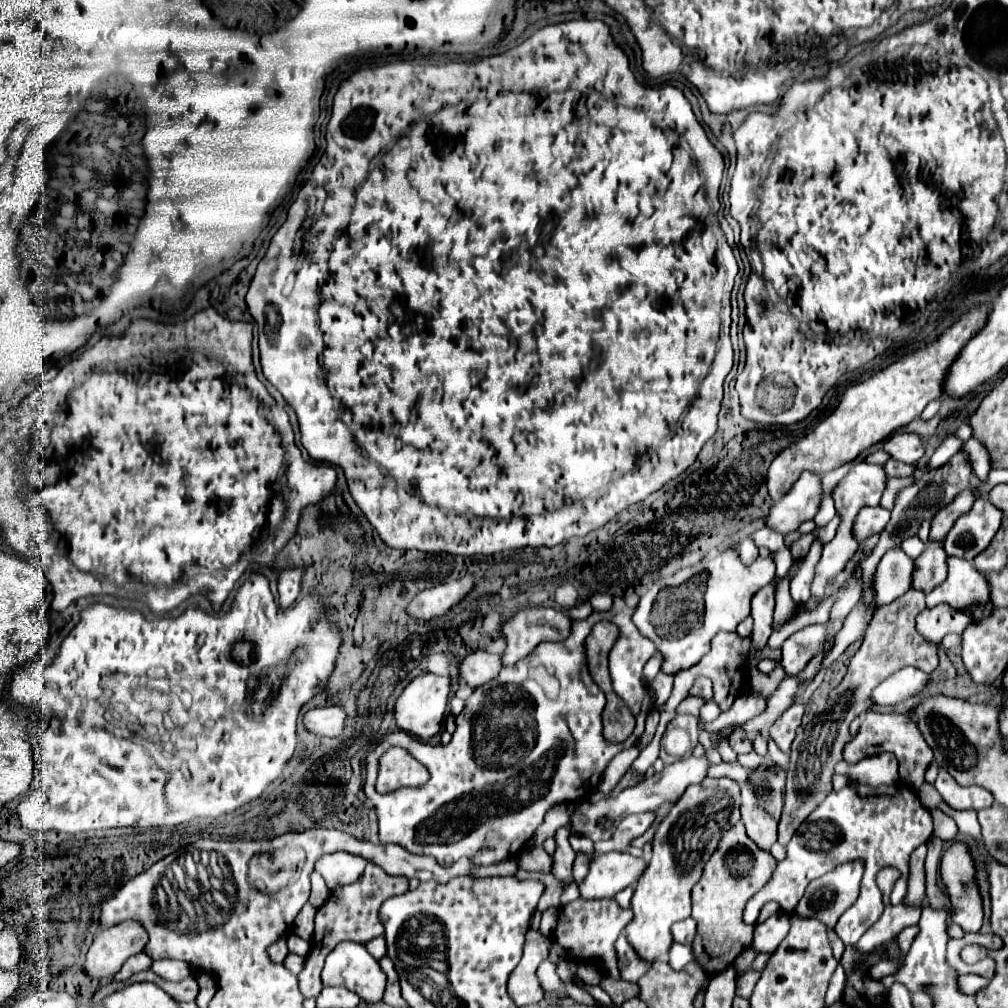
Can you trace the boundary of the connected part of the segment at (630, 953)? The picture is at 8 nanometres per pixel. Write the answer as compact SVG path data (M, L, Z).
M622 933L618 937L618 941L616 941L616 957L618 957L620 977L624 981L636 983L648 971L648 967L650 967L646 961L640 961L640 957L636 957L634 949L626 941L626 933Z

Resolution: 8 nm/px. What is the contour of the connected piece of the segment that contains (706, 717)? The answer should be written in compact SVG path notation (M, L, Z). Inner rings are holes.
M708 701L708 703L702 707L702 721L704 721L704 723L710 723L710 721L714 721L720 713L722 713L722 711L718 709L718 705L716 705L714 701Z

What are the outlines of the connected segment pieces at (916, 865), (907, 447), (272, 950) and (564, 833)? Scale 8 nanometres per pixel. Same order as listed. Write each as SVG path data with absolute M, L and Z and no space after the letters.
M927 845L916 847L910 855L910 877L908 877L908 891L904 895L904 905L908 907L922 907L926 901L926 873L924 873L924 859L927 855Z
M896 433L884 443L884 449L902 463L916 463L924 455L924 443L916 433Z
M284 933L278 941L274 941L270 947L267 948L267 953L274 963L284 963L286 955L288 955L288 947L286 947L286 939L290 933Z
M567 825L560 827L556 831L555 837L557 847L556 851L552 855L552 874L555 875L560 881L564 879L566 885L569 883L570 878L572 877L572 866L576 857L576 853L572 849L568 840L569 835L570 831Z

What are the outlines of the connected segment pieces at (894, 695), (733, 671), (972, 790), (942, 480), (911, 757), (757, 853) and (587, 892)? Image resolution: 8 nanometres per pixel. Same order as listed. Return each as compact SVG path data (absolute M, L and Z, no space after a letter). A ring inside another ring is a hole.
M902 667L896 673L892 673L882 685L878 685L874 689L874 703L876 705L896 705L898 701L904 701L912 695L918 695L922 689L926 689L926 685L932 683L932 675L916 669L916 667Z
M718 633L712 641L710 653L700 659L700 665L694 665L688 669L688 673L680 673L680 677L676 677L674 691L688 691L688 685L694 683L696 675L708 675L714 681L714 701L722 711L726 711L744 687L744 673L748 667L748 663L742 659L744 651L748 651L748 639L740 639L736 633Z
M940 769L938 779L936 779L936 789L938 793L944 797L944 801L952 807L952 809L974 809L980 811L988 805L994 803L994 797L990 791L978 787L978 785L970 785L970 787L962 787L954 781L954 777Z
M956 453L946 465L938 467L938 469L932 469L932 471L926 471L920 479L916 479L916 483L912 487L906 487L898 493L896 497L896 505L892 509L892 519L888 521L888 525L884 527L884 531L880 533L880 541L878 545L872 549L872 553L862 561L862 581L864 581L864 591L862 591L862 603L868 611L874 611L876 609L876 595L874 595L874 589L872 589L872 583L874 583L874 573L876 573L876 567L878 567L878 561L882 559L882 555L888 551L888 549L894 549L894 547L900 547L900 543L908 537L914 537L922 525L922 521L932 521L932 517L948 503L954 501L954 497L958 493L962 493L968 485L970 485L970 475L972 475L972 469L970 469L970 463L966 461L966 455L964 453Z
M866 711L858 735L852 737L844 745L842 753L844 753L844 761L848 765L856 765L860 759L870 757L870 755L878 755L882 751L890 751L890 753L894 753L898 757L902 783L906 783L912 789L920 789L920 785L924 783L924 773L926 773L928 765L934 761L934 755L932 755L932 749L928 747L928 743L924 741L924 735L920 733L916 721L912 721L912 717L900 715L900 713Z
M742 821L737 822L722 835L716 851L704 867L702 879L694 885L691 892L691 917L694 917L698 923L698 933L692 945L694 959L700 963L700 967L708 975L716 975L724 971L728 965L734 963L734 959L746 947L750 947L754 925L744 923L742 911L748 899L768 883L768 879L776 871L776 865L778 861L768 851L758 849L758 845L752 839L748 839ZM734 851L738 851L740 855L742 851L746 851L746 855L750 857L732 857L732 855L738 855Z
M604 853L592 857L590 871L578 889L584 899L614 897L618 891L636 885L646 867L642 857L632 857L630 853Z

